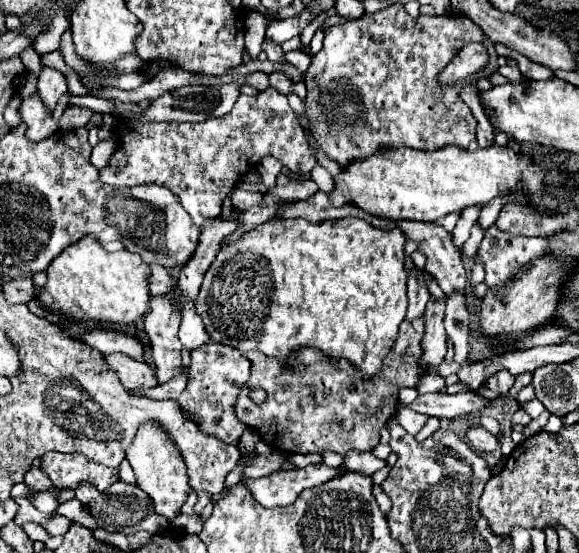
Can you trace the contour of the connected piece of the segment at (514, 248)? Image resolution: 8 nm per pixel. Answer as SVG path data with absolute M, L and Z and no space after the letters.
M495 225L485 231L477 261L485 265L485 283L497 287L507 283L521 265L543 255L547 249L545 237L523 237L499 231Z

